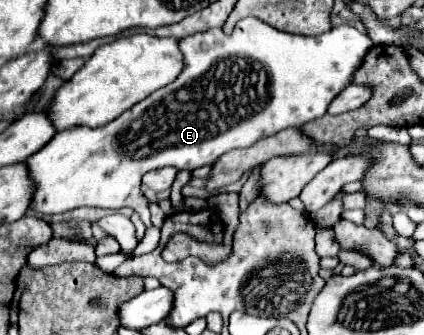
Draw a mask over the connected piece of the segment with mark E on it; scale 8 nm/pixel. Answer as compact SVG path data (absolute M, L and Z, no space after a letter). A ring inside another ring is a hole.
M245 17L237 23L233 35L225 35L221 29L209 29L181 39L179 47L185 55L185 69L171 85L151 93L147 99L103 127L91 129L79 125L57 133L49 145L27 159L31 177L37 185L31 201L33 211L53 215L77 207L131 207L141 215L143 223L151 227L149 199L141 193L141 177L147 171L161 169L165 165L193 171L197 167L211 165L231 149L249 147L261 137L323 117L329 103L351 83L355 69L361 67L361 61L373 47L373 41L351 25L333 27L329 33L319 37L303 37L263 25L257 17Z

